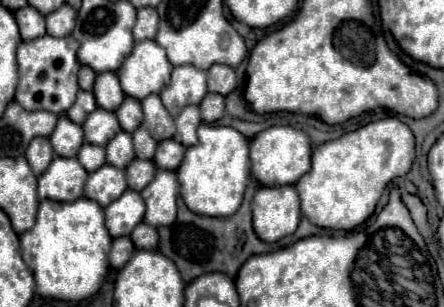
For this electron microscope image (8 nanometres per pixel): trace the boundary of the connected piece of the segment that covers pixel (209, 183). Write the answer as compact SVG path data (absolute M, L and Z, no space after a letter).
M201 123L201 127L197 129L197 137L199 143L187 147L185 159L181 167L175 171L181 185L181 197L185 205L197 215L229 217L239 209L247 187L249 139L233 127L221 127L209 123Z

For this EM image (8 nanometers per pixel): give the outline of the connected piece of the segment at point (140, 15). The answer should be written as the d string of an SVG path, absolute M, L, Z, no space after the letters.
M143 7L141 11L137 11L137 21L135 21L135 27L133 27L135 41L155 39L157 23L159 23L159 15L153 7Z

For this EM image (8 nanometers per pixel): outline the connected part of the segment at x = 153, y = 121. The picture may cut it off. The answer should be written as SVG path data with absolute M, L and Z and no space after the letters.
M149 95L141 101L143 105L143 127L153 135L153 139L163 141L163 139L171 139L175 135L175 127L173 127L173 117L165 111L161 99L157 95Z

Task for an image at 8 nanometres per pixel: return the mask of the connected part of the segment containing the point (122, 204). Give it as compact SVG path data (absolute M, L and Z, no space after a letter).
M127 189L121 199L105 207L105 227L111 237L131 235L133 227L143 221L145 203L137 191Z

